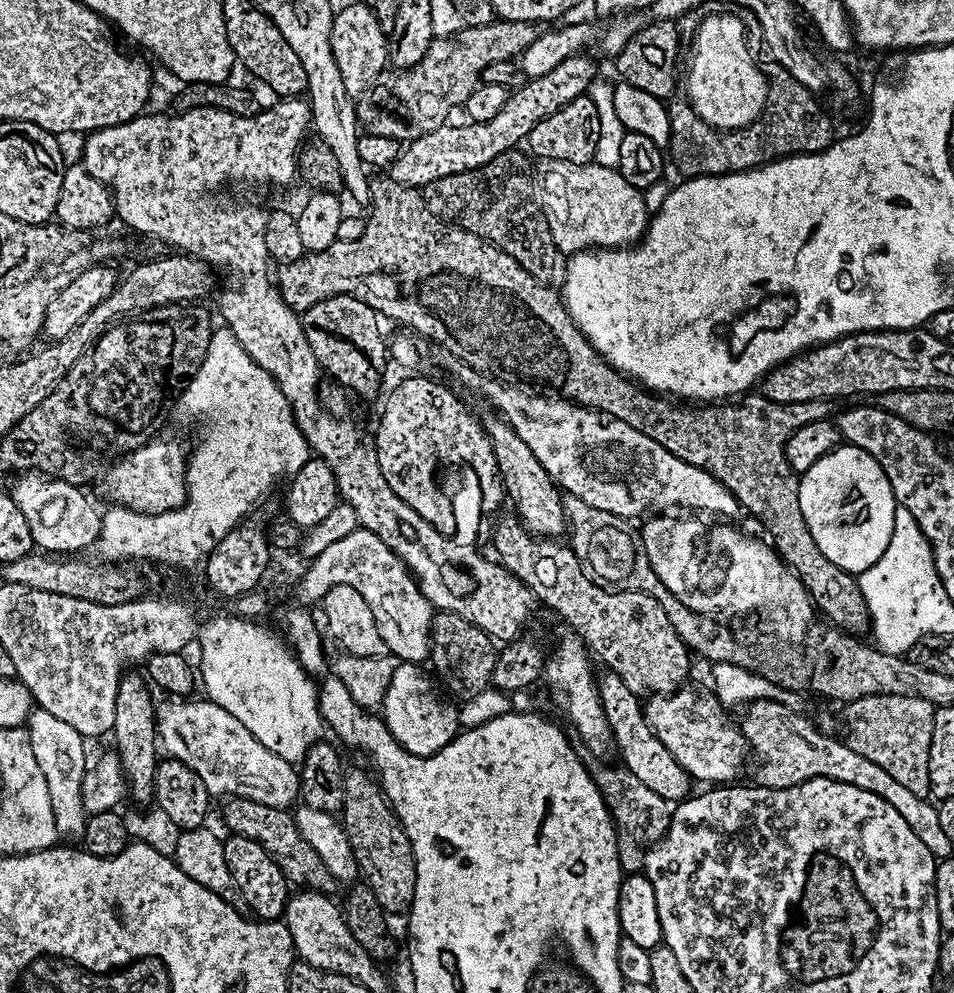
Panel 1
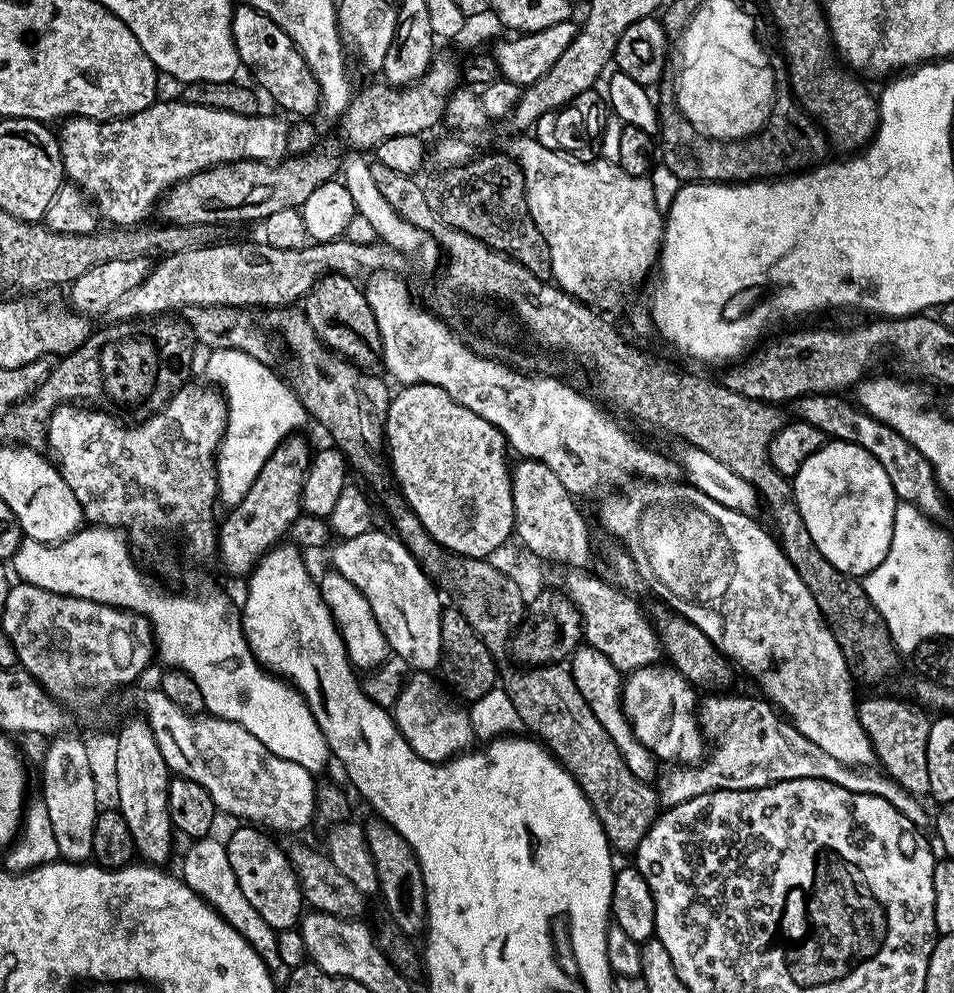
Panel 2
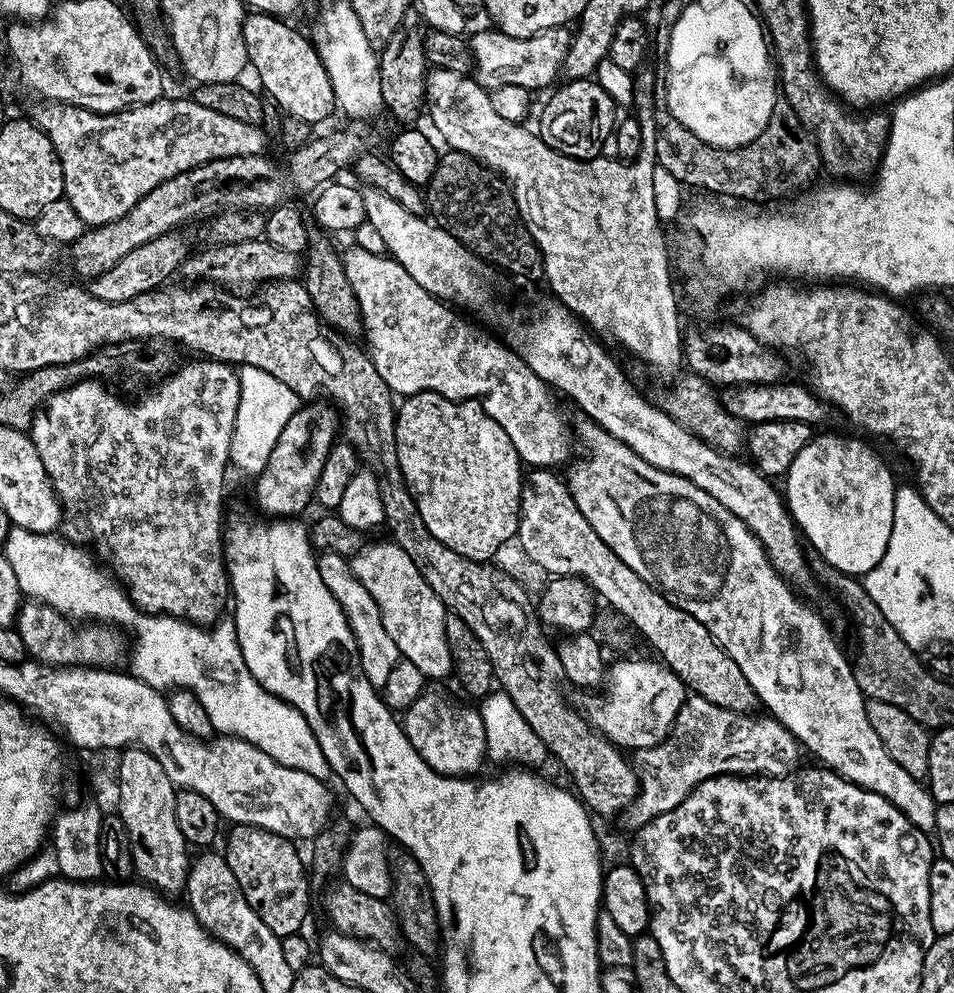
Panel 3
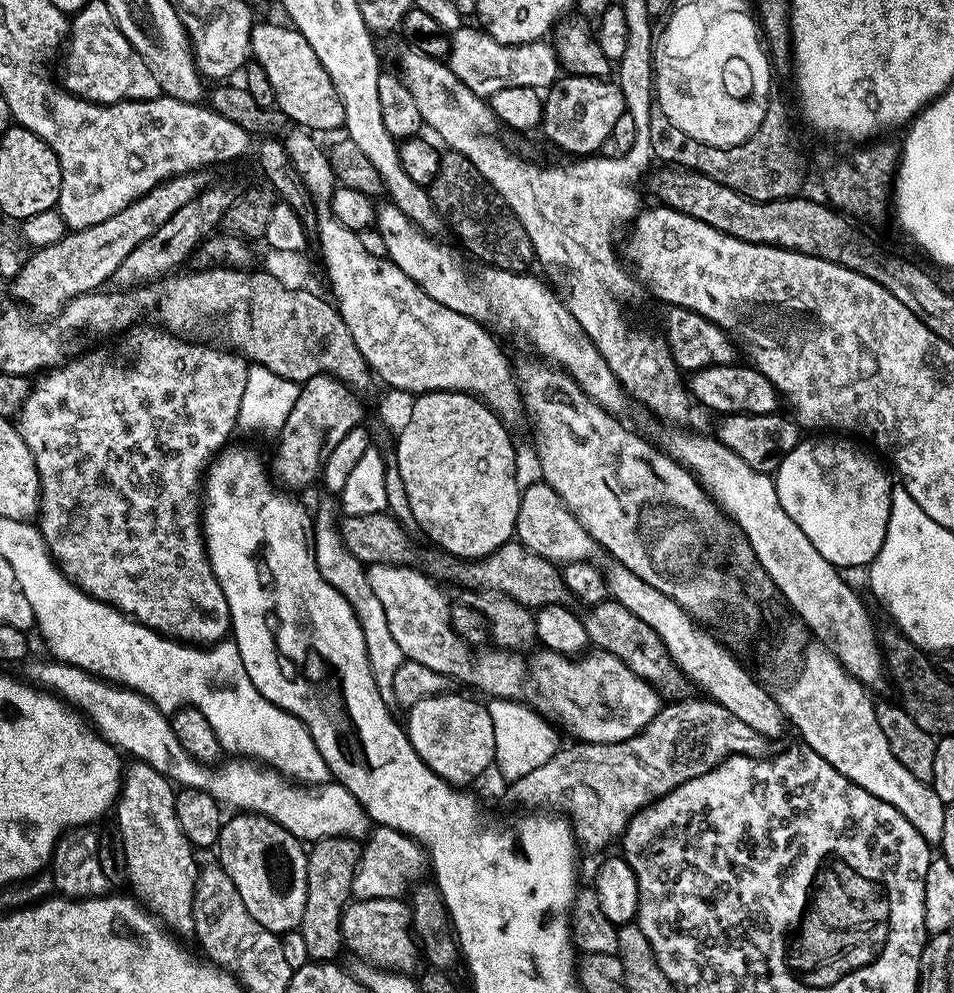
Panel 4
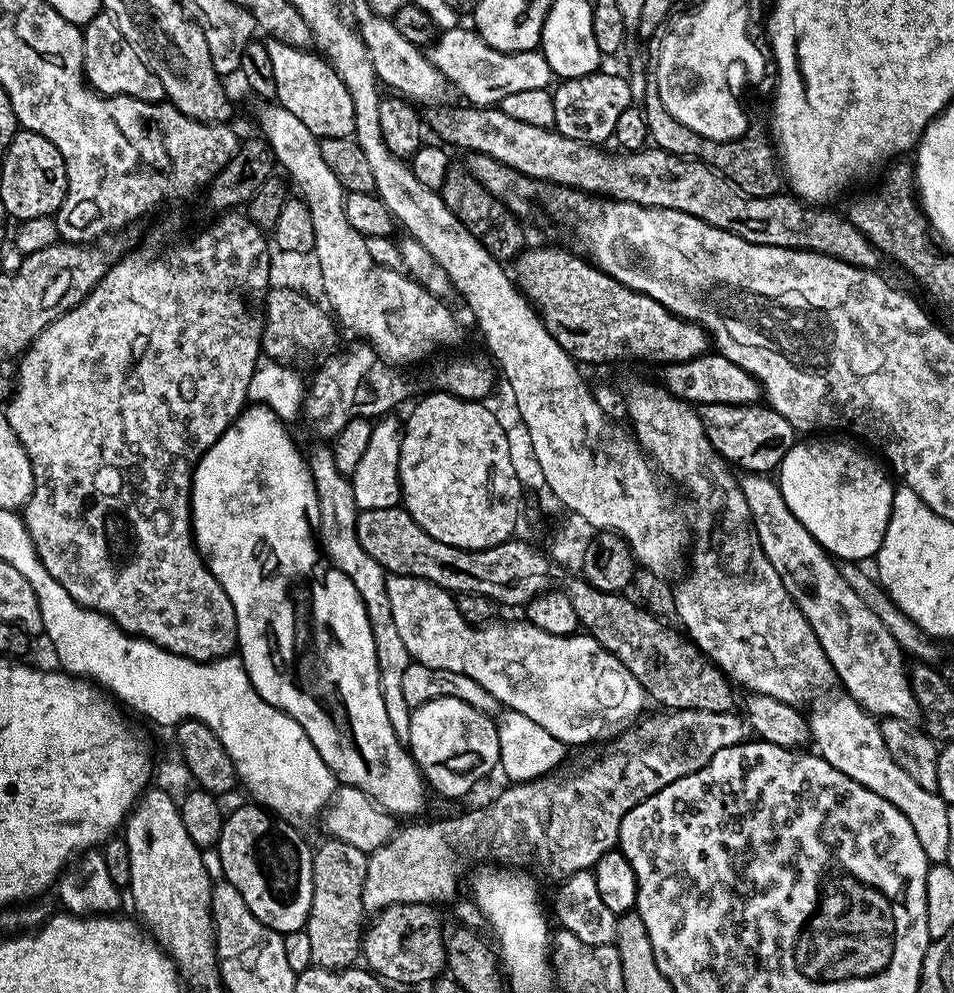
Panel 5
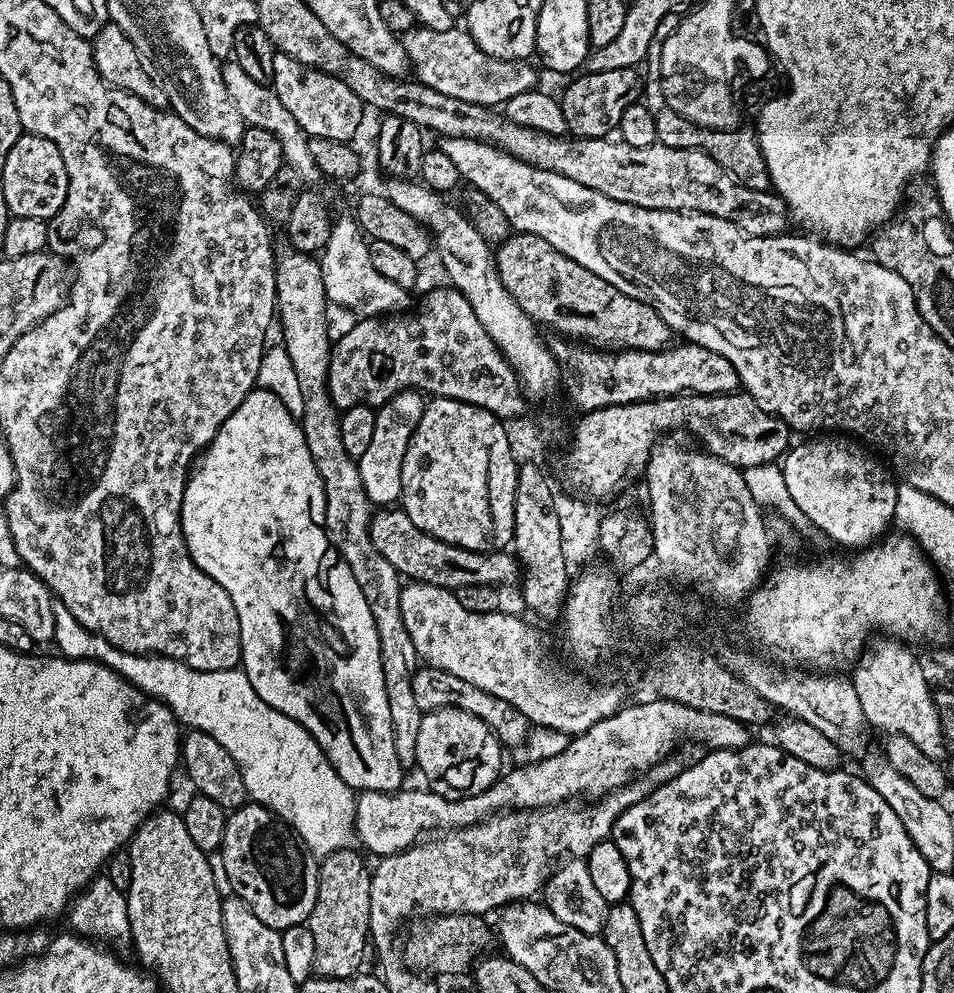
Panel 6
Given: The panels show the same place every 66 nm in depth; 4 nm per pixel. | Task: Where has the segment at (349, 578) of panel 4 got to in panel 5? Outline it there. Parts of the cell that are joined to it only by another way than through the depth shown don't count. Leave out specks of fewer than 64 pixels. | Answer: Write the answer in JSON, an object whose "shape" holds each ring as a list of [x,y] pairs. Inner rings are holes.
{"shape":[[[320,442],[306,459],[308,468],[312,472],[318,502],[318,540],[322,545],[323,555],[325,552],[332,559],[331,567],[335,571],[346,574],[346,578],[354,582],[354,590],[358,590],[366,606],[366,614],[370,618],[370,630],[374,634],[374,650],[380,667],[380,689],[382,702],[386,702],[386,718],[390,718],[390,726],[394,726],[396,737],[407,741],[413,709],[408,707],[406,698],[402,695],[402,674],[406,674],[410,657],[406,645],[398,635],[398,626],[394,626],[394,614],[390,610],[390,594],[386,594],[388,576],[382,565],[366,554],[366,550],[358,542],[355,530],[358,509],[354,502],[352,481],[342,474],[342,470],[338,470],[331,447],[327,443]]]}

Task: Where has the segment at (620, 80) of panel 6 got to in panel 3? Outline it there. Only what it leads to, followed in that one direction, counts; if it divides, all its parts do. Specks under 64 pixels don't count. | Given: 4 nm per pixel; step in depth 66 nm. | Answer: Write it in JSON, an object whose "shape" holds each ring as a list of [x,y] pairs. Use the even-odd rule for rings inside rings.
{"shape":[[[595,79],[568,80],[545,102],[540,112],[538,135],[544,139],[546,146],[558,150],[563,156],[580,160],[594,159],[605,151],[604,143],[613,139],[618,123],[616,112],[618,106]]]}

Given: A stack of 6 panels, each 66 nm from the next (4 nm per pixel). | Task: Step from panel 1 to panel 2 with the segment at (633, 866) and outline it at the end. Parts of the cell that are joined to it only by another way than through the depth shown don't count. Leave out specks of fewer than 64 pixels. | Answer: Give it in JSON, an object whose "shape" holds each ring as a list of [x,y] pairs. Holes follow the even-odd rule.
{"shape":[[[563,663],[544,664],[541,668],[530,668],[527,670],[516,670],[508,676],[508,681],[502,684],[508,693],[510,702],[514,702],[514,710],[518,710],[518,718],[521,725],[533,737],[539,738],[550,749],[553,756],[563,764],[564,769],[576,779],[578,786],[586,794],[590,806],[596,811],[596,817],[602,822],[604,833],[609,844],[617,853],[635,853],[636,848],[642,842],[642,838],[648,832],[650,825],[658,815],[658,792],[655,787],[649,786],[645,781],[639,780],[626,766],[618,746],[602,730],[602,722],[594,718],[586,698],[578,690],[571,671]]]}

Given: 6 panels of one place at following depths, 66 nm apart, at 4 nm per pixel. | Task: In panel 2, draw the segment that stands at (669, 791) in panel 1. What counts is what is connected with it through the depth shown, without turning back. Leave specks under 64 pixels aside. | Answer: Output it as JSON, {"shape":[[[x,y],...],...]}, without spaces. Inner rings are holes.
{"shape":[[[581,646],[570,657],[570,671],[582,698],[586,698],[594,718],[598,718],[598,722],[602,722],[602,730],[606,730],[606,734],[614,742],[614,746],[618,746],[626,766],[630,766],[630,770],[634,770],[634,774],[639,780],[652,782],[654,779],[653,781],[655,781],[657,779],[657,757],[653,756],[651,750],[632,732],[628,716],[624,712],[622,699],[624,680],[621,672],[614,666],[614,662],[610,662],[610,658],[598,650]]]}

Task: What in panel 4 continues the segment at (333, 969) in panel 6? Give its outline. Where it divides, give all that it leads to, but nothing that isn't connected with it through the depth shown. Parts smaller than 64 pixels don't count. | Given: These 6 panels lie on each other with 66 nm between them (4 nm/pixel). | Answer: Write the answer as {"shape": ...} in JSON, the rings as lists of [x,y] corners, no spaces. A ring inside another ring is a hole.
{"shape":[[[324,836],[313,841],[307,851],[307,896],[299,931],[306,941],[309,959],[314,962],[335,961],[343,951],[341,914],[351,901],[353,874],[360,857],[359,843],[347,836]]]}

